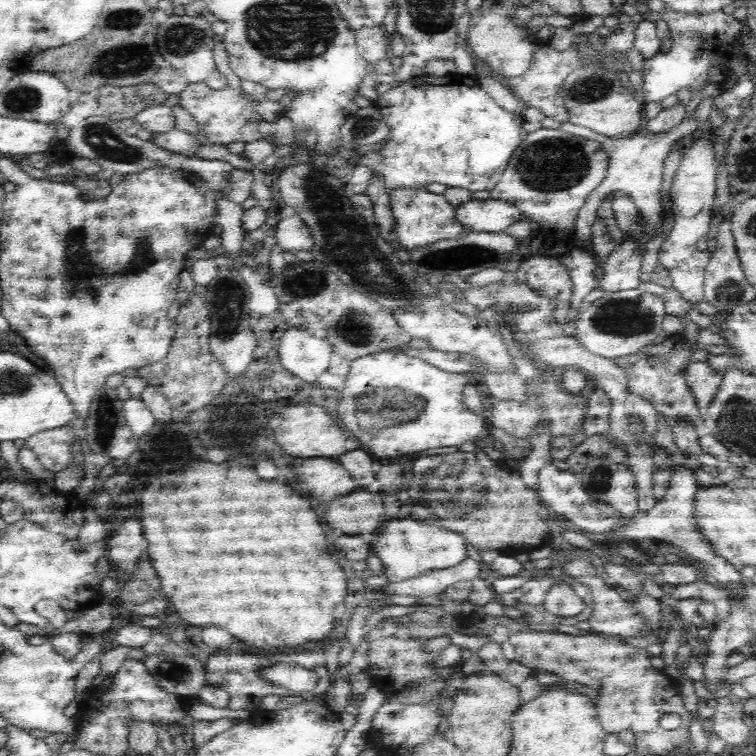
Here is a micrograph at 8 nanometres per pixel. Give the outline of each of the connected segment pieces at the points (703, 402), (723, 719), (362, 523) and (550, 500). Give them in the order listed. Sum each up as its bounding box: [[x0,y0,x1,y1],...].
[[685,360,723,417],[712,694,749,748],[326,492,384,536],[538,460,616,532]]

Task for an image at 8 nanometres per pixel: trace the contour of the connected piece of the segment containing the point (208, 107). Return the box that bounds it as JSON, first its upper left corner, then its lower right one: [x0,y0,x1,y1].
[179,52,262,146]

